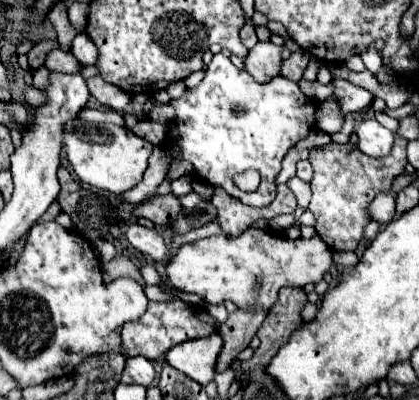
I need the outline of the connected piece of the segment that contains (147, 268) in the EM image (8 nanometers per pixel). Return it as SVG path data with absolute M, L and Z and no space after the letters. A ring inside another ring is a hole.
M147 259L147 263L141 267L141 273L143 273L143 279L147 285L161 285L161 277L159 277L157 267L151 259Z

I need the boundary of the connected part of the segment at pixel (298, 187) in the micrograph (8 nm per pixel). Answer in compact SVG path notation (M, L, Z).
M291 177L291 179L287 181L287 187L295 193L297 203L299 203L301 207L307 207L307 205L309 205L311 189L309 189L309 185L307 185L307 183L303 183L303 181L301 181L301 179L297 179L297 177Z

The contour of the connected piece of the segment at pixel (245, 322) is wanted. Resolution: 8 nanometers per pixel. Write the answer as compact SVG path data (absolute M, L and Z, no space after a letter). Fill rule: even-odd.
M237 309L235 313L231 313L227 317L225 323L219 325L219 335L223 337L225 345L217 359L217 371L225 371L231 365L231 361L237 357L237 353L249 345L251 337L261 327L265 315L267 315L267 311Z

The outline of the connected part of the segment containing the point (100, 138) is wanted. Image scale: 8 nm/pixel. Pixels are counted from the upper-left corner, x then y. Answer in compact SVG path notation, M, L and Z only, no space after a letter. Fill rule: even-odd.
M73 119L67 123L63 133L63 145L67 149L67 159L77 173L77 177L93 187L111 191L111 193L123 193L133 189L147 169L147 159L153 151L153 145L137 135L133 135L125 127L117 127L111 123L95 123L85 125L79 119Z

